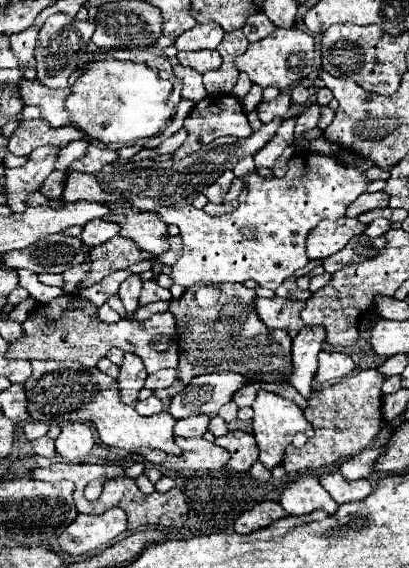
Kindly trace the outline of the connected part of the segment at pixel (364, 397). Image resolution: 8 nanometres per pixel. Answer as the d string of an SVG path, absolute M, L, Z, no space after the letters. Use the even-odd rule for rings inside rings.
M359 371L357 375L347 375L335 385L327 385L319 391L313 391L309 407L305 409L307 421L315 429L315 437L305 443L305 447L295 449L287 447L283 465L285 471L301 471L301 469L319 469L325 465L333 465L337 461L345 461L361 453L381 431L381 385L383 377L375 371Z

